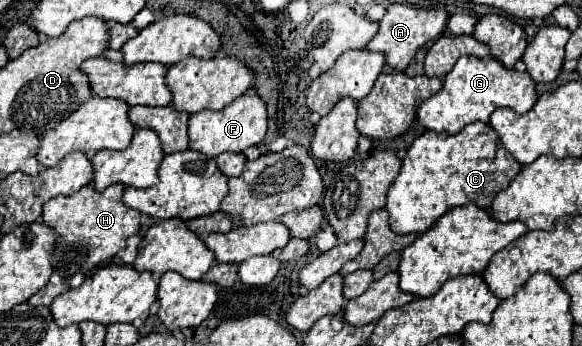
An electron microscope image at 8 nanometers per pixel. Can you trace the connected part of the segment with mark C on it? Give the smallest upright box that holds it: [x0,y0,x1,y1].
[387,122,521,234]

